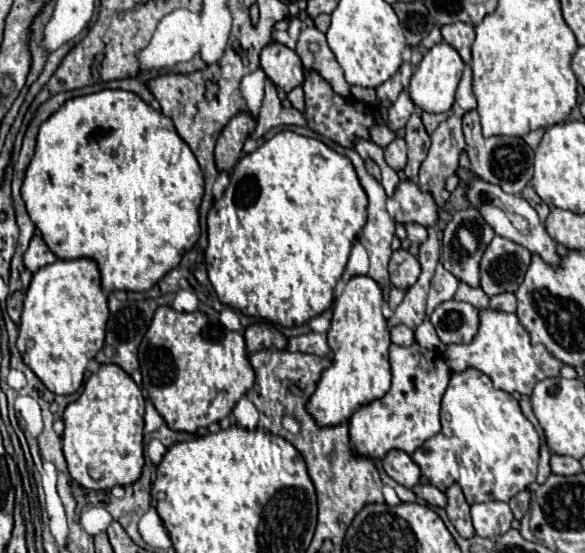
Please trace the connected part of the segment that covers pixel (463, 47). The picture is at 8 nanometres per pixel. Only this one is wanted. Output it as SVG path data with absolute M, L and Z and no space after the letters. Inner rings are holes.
M452 23L448 27L442 27L442 37L444 37L444 43L452 45L458 51L458 55L462 57L462 61L466 65L472 63L470 47L474 43L474 25L468 25L468 23Z

